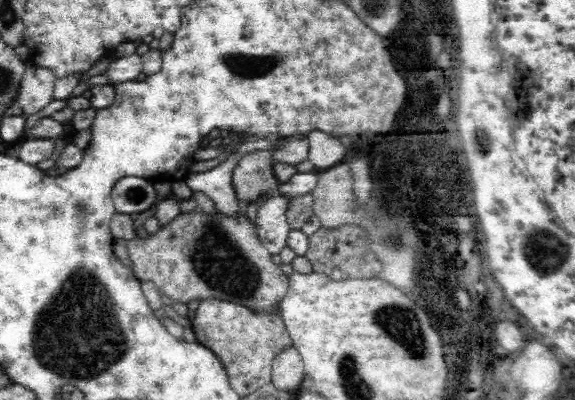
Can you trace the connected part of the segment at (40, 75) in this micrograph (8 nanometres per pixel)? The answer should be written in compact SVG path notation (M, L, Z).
M30 60L25 62L25 68L16 101L23 108L23 116L28 117L54 101L53 92L56 78L50 70L36 67Z

